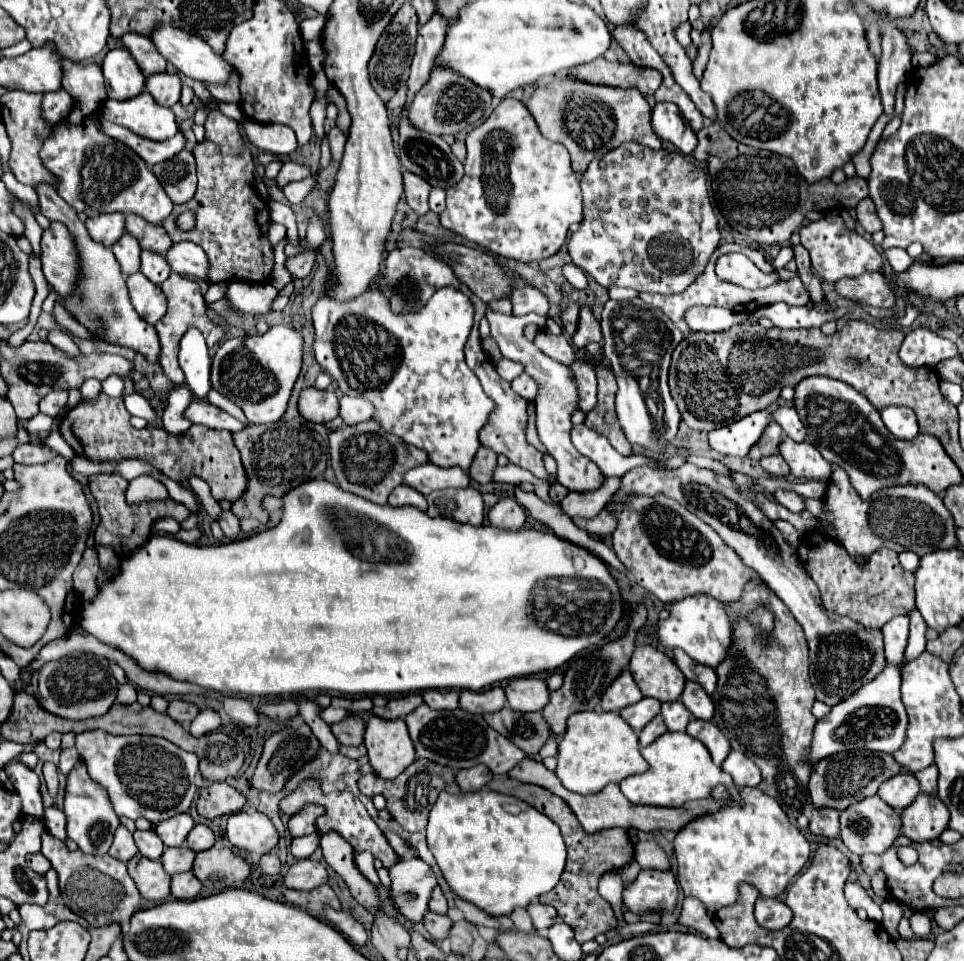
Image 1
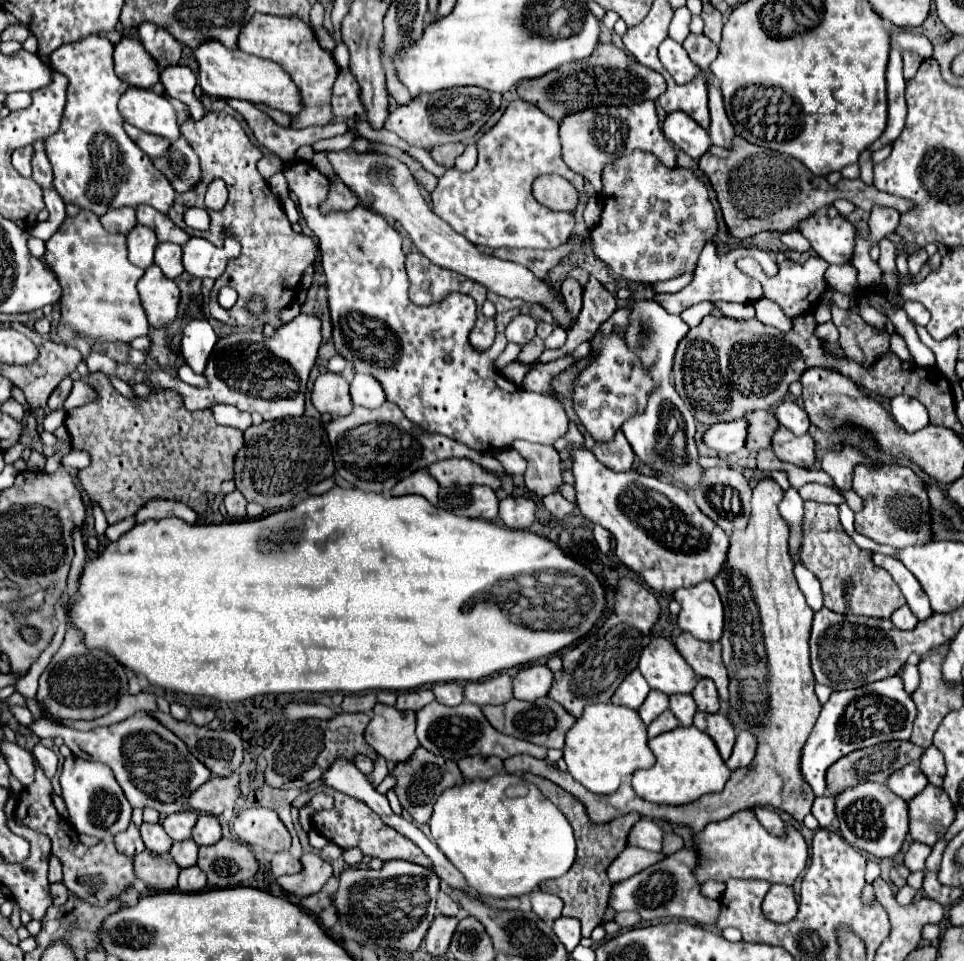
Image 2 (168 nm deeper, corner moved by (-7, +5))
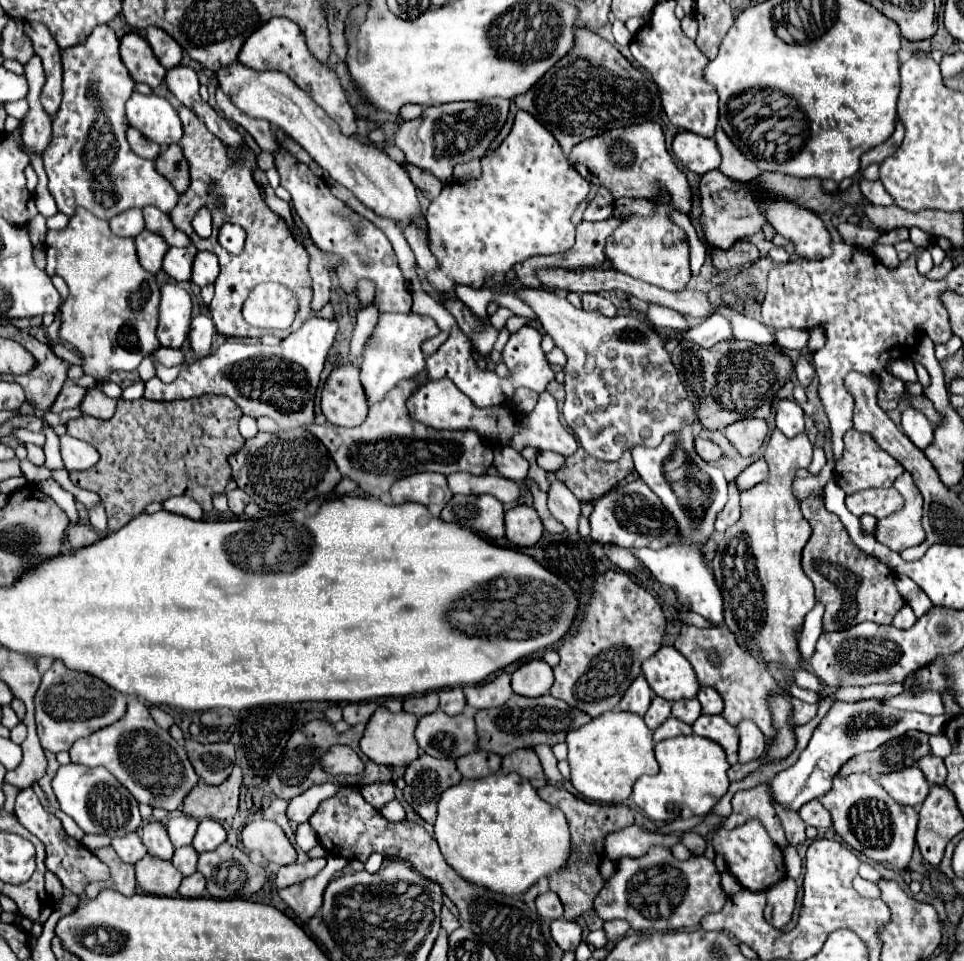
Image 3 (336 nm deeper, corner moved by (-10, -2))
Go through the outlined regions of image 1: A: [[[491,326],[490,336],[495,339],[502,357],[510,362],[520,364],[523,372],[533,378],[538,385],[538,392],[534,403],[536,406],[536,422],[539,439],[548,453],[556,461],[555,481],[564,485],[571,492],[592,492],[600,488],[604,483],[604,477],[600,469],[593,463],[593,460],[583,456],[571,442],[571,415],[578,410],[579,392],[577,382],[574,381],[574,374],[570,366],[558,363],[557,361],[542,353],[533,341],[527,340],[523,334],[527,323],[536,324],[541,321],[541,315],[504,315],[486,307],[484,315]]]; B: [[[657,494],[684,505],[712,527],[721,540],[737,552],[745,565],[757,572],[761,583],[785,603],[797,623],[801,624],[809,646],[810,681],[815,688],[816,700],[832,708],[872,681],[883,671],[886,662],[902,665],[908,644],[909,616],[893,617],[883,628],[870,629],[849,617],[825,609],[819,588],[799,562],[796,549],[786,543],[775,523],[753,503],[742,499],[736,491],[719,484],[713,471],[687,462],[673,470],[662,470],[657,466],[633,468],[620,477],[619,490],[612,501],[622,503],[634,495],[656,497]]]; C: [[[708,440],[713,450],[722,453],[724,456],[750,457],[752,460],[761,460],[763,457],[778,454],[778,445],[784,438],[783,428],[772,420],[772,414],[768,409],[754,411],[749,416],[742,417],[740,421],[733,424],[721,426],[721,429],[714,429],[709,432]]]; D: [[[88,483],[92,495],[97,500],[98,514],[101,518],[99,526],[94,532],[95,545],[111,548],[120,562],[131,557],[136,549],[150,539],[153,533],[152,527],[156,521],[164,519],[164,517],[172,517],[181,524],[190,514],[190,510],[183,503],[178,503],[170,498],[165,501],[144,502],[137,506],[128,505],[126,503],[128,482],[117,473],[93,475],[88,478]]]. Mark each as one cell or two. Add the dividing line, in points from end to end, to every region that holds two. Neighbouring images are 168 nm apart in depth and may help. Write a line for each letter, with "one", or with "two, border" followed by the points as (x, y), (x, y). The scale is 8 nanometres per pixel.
A: one
B: two, border (880, 629), (883, 645), (886, 661)
C: two, border (771, 419), (759, 439), (748, 451), (748, 455)
D: one

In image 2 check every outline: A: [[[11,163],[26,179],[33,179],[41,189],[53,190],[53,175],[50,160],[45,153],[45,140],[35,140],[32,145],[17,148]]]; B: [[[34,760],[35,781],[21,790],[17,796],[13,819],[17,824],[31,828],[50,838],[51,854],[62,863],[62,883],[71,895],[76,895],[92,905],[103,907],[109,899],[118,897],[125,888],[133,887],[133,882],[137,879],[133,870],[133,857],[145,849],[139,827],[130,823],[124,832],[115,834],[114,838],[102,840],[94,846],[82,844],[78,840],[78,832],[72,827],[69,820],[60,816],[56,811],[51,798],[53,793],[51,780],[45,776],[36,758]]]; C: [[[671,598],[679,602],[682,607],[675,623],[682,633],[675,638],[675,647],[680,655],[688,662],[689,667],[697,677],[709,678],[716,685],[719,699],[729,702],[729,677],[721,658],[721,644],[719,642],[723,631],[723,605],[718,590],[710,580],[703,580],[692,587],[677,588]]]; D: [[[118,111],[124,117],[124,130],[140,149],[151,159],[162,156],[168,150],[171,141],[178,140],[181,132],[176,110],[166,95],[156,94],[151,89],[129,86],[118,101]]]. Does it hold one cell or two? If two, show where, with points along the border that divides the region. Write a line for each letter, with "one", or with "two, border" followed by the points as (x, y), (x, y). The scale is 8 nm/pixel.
A: two, border (32, 145), (30, 160), (31, 178)
B: two, border (113, 838), (114, 846), (132, 859)
C: two, border (682, 631), (689, 631), (699, 639), (711, 642), (718, 641)
D: two, border (125, 123), (130, 123), (139, 129), (155, 135), (161, 135), (170, 141)

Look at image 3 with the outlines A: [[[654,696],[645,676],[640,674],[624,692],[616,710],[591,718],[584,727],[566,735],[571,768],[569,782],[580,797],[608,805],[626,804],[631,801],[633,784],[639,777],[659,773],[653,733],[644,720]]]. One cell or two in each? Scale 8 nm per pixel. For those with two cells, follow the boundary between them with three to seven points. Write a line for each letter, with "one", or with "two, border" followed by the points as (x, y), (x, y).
A: two, border (617, 709), (635, 712), (643, 718)

